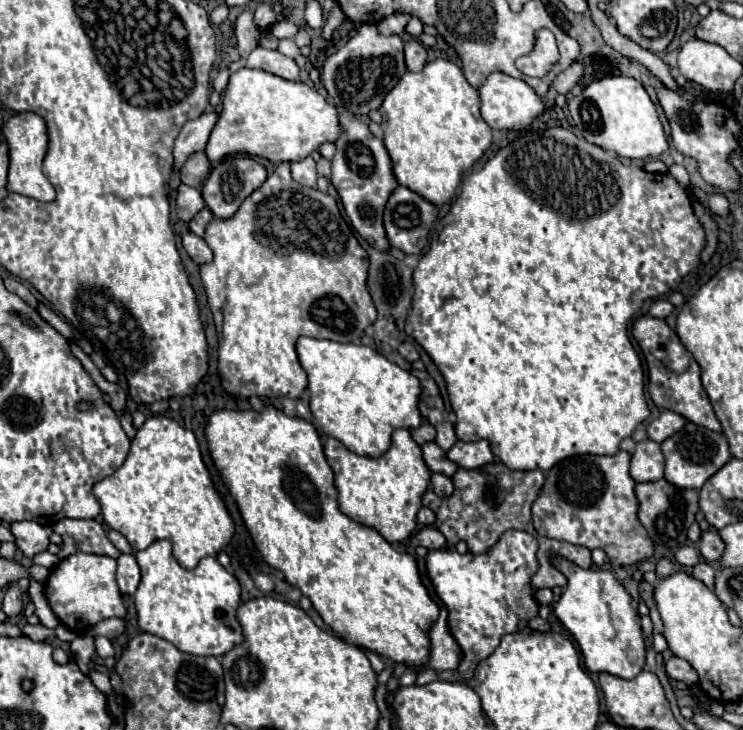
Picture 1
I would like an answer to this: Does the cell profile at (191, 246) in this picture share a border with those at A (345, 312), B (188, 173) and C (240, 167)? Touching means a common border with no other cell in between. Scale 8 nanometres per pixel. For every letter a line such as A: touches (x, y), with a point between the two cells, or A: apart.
A: touches (211, 252)
B: apart
C: apart

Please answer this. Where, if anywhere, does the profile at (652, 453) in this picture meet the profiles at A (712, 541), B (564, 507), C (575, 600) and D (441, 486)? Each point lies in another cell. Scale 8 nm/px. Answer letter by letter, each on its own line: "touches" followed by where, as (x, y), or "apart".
A: apart
B: touches (628, 470)
C: apart
D: apart

